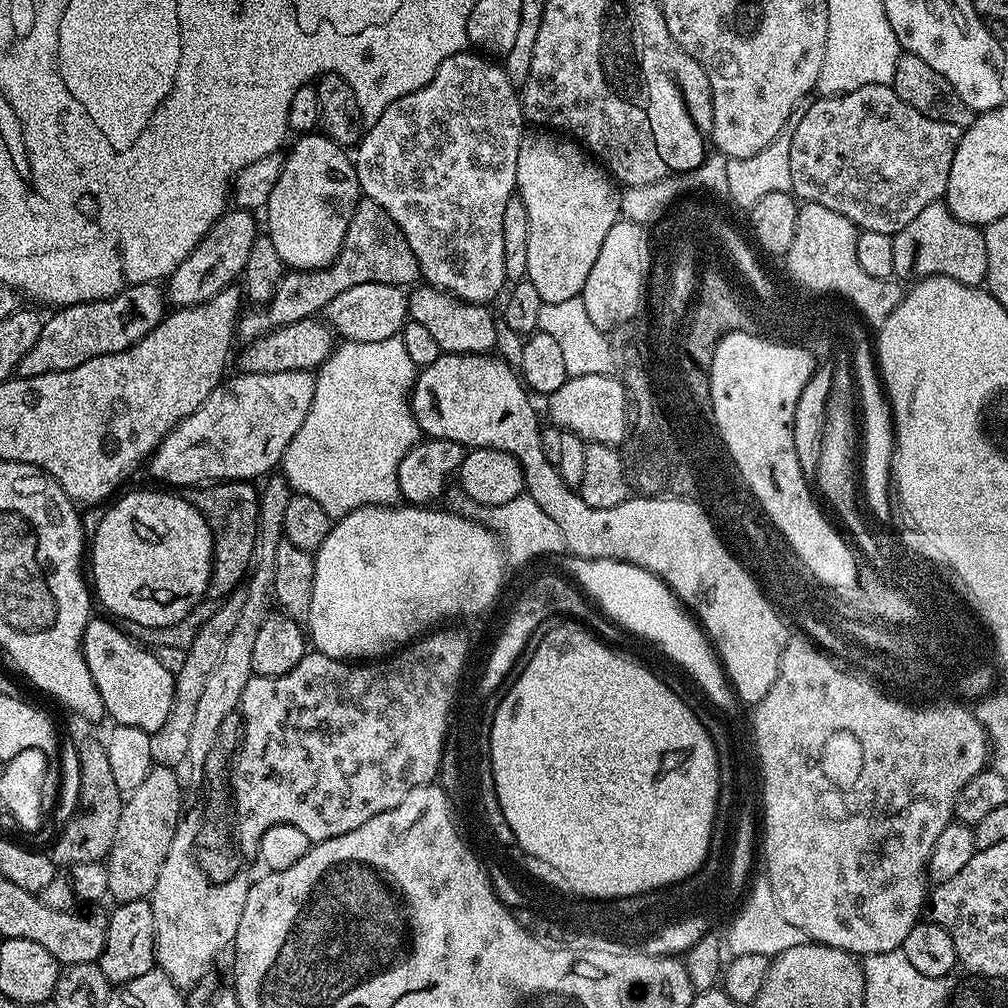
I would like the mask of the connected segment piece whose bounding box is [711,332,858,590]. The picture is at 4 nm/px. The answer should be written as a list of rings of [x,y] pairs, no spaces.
[[[738,332],[735,336],[725,333],[713,353],[716,368],[711,371],[712,396],[716,401],[717,421],[724,427],[724,441],[728,448],[732,448],[734,460],[740,463],[742,471],[748,475],[748,481],[756,487],[757,495],[764,500],[764,509],[772,512],[773,518],[780,523],[782,534],[787,534],[786,542],[796,544],[796,553],[808,560],[815,572],[824,575],[828,584],[842,584],[846,590],[855,588],[858,577],[857,553],[842,535],[841,529],[824,517],[825,509],[818,503],[809,477],[805,476],[802,466],[798,466],[798,450],[794,450],[794,410],[798,406],[798,394],[802,394],[802,386],[806,386],[812,376],[814,357],[806,349],[744,332]]]

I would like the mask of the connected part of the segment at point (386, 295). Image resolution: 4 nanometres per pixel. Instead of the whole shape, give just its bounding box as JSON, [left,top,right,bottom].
[323,282,409,342]

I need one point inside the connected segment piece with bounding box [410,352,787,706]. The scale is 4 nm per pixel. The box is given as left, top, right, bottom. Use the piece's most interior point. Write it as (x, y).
(478, 400)

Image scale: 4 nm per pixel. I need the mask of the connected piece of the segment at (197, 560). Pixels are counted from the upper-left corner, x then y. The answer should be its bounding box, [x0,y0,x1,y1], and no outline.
[90,490,212,627]

